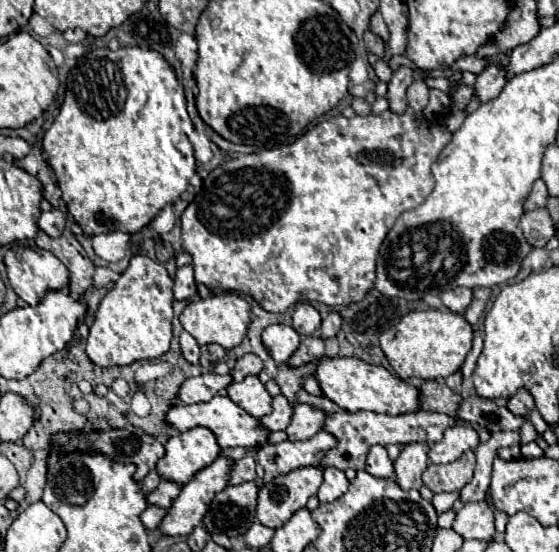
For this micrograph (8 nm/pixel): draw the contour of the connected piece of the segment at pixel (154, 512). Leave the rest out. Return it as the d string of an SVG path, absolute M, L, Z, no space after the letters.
M148 505L146 511L140 515L140 519L142 519L142 523L144 523L144 527L146 527L148 531L156 531L156 527L158 527L160 519L164 519L164 515L166 515L166 511L164 511L162 507L152 507L152 505Z

